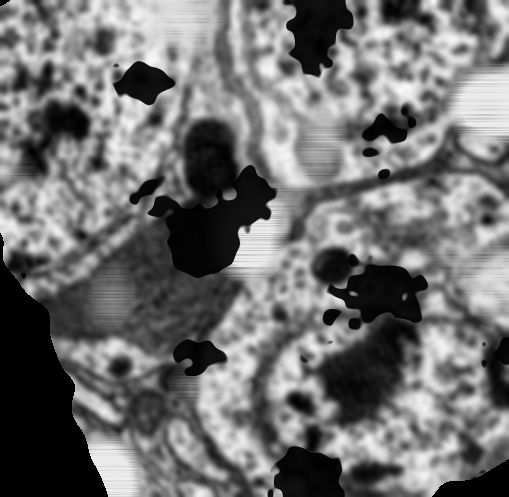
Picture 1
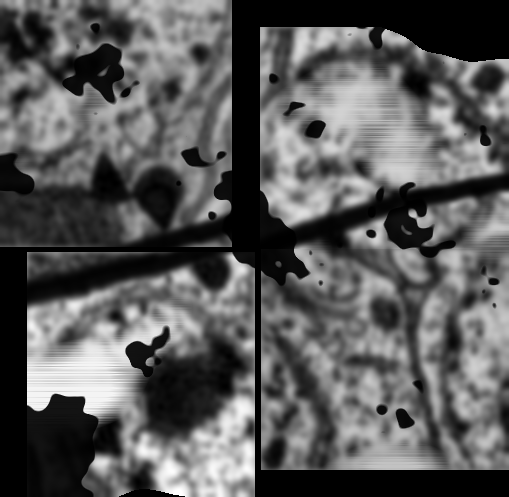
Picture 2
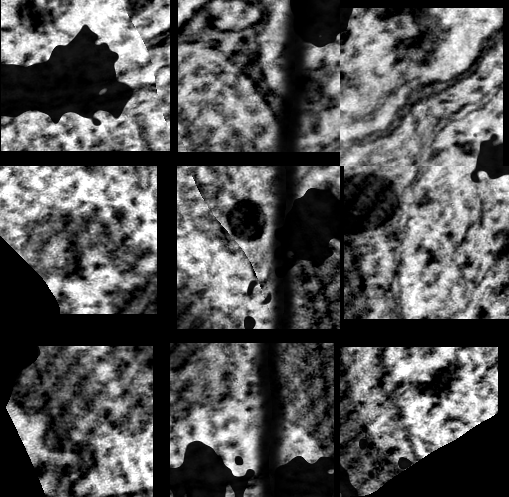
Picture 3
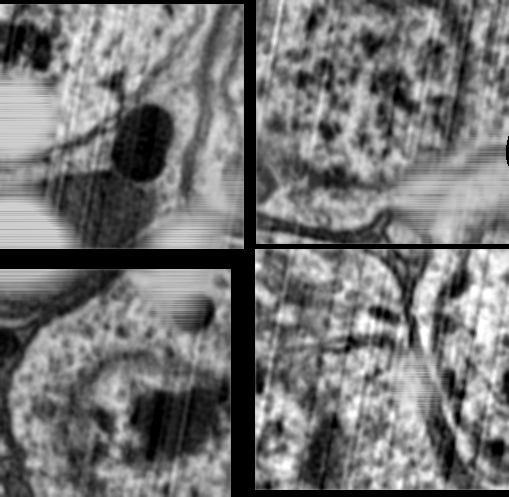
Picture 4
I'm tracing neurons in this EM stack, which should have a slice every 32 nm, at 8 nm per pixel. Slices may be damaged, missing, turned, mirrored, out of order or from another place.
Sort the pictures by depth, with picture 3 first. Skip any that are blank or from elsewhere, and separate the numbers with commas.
3, 4, 1, 2

